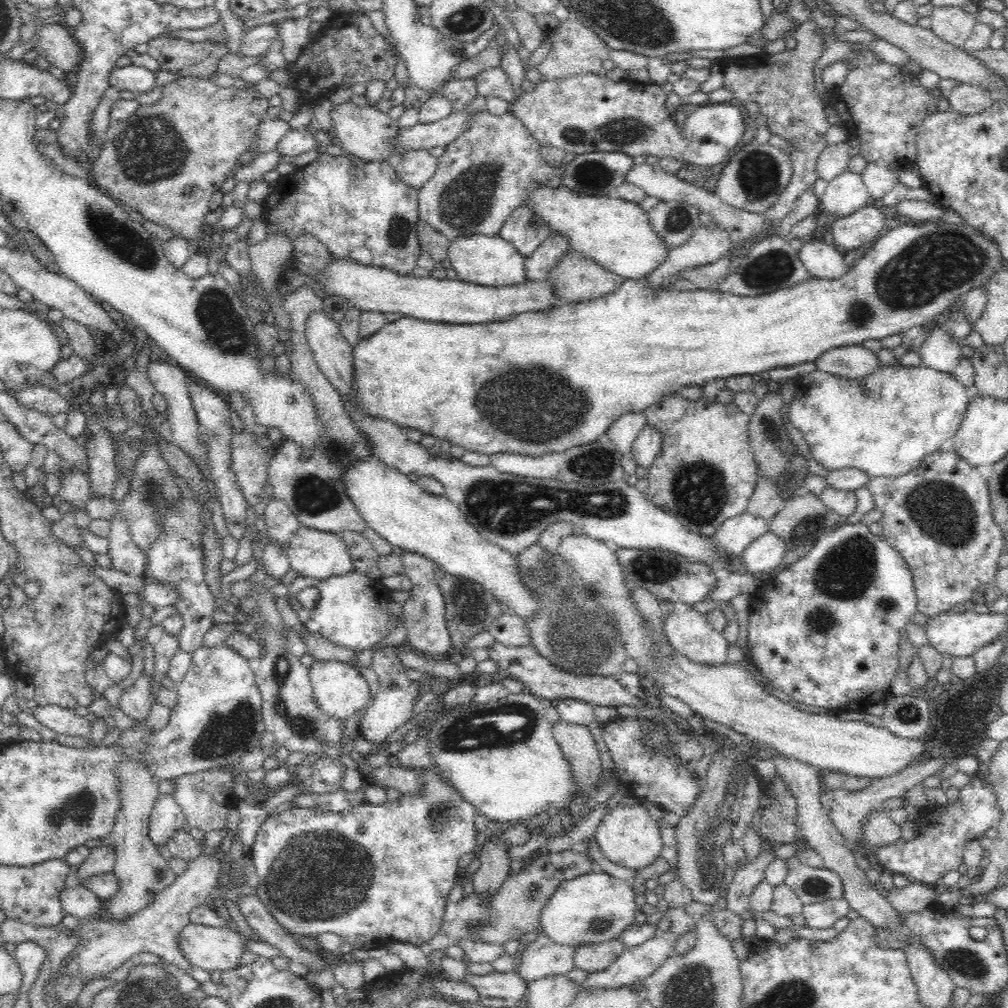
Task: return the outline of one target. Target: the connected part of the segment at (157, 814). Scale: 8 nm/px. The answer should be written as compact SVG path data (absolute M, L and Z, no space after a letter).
M161 794L148 822L148 836L156 846L165 844L187 823L184 811L172 794Z

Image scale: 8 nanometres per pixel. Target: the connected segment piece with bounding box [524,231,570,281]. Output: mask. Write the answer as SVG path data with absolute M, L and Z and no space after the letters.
M551 231L548 238L536 249L536 252L525 258L526 280L542 281L547 279L556 261L569 250L568 237Z

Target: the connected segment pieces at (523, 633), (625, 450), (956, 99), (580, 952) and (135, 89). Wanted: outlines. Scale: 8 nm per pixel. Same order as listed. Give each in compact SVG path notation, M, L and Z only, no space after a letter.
M510 613L500 614L488 632L496 639L496 642L508 647L532 645L527 624L521 618Z
M632 412L624 414L615 420L611 427L605 432L605 435L611 440L612 444L624 454L629 455L631 446L646 426L647 418L643 412Z
M963 83L948 95L947 100L951 110L966 115L984 112L994 101L985 89Z
M620 938L578 947L574 952L575 967L588 973L604 971L622 956L625 949Z
M134 64L125 68L114 68L109 82L118 91L132 92L135 97L157 87L155 73Z

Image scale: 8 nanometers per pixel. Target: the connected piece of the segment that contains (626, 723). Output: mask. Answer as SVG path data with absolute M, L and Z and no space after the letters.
M618 716L603 727L605 746L612 757L620 783L624 784L639 800L649 800L678 816L686 816L692 803L700 794L702 782L697 779L696 773L690 772L688 763L675 758L671 750L662 746L658 752L651 752L641 744L642 737L643 728L639 719L632 717Z

